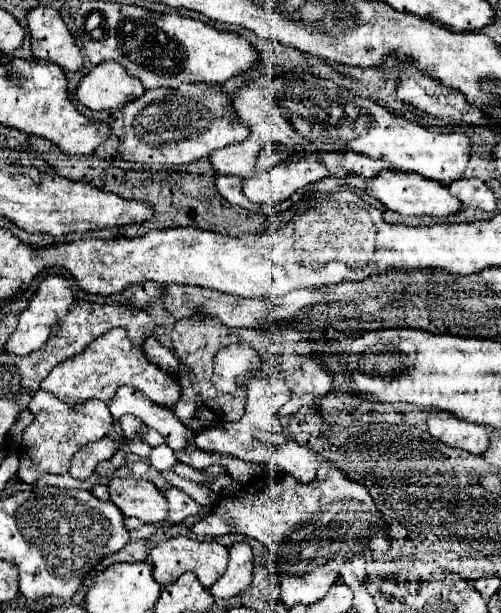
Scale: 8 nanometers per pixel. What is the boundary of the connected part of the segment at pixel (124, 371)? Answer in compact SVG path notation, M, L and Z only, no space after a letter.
M114 329L108 331L106 335L98 337L94 343L90 343L90 347L86 349L86 355L78 355L78 359L70 359L66 363L60 363L58 367L54 367L54 371L50 371L50 375L40 383L40 389L50 391L52 395L56 395L60 401L64 401L66 405L80 405L86 403L90 399L100 399L106 405L110 405L110 401L116 395L116 389L122 385L132 385L138 391L142 391L152 403L162 405L166 409L170 409L172 413L176 411L176 403L180 399L180 385L178 379L174 375L170 375L168 371L160 369L158 365L154 365L142 351L142 347L136 347L126 329Z

